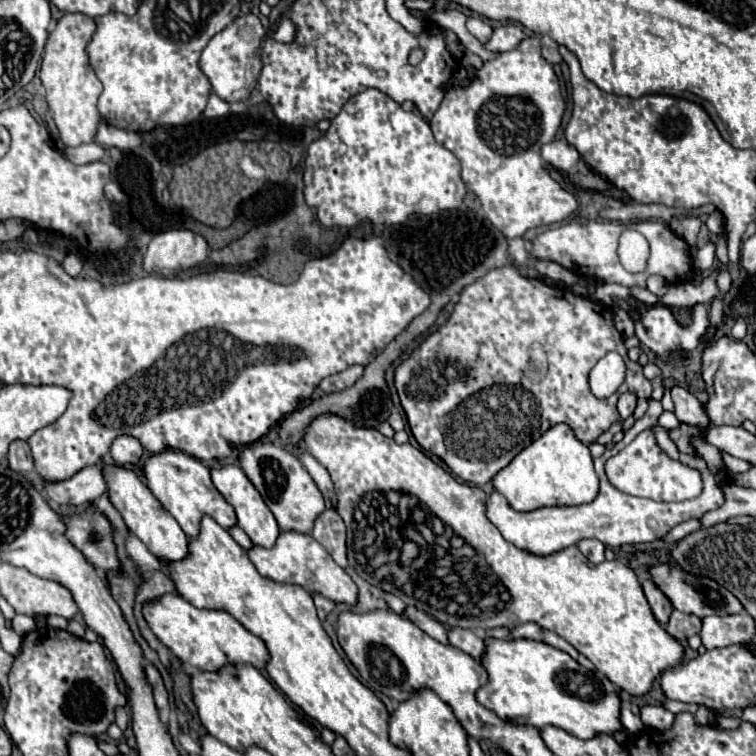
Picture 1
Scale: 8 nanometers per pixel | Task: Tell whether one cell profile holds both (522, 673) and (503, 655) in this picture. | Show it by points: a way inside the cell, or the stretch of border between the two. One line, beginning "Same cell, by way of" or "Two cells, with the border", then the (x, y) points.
Same cell, by way of (512, 665)

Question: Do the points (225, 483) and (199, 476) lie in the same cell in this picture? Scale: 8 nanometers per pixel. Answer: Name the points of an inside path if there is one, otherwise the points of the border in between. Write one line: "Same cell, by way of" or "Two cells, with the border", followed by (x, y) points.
Two cells, with the border (210, 466), (212, 483), (214, 483), (214, 487), (218, 489), (226, 498), (226, 501), (234, 508), (237, 524)

